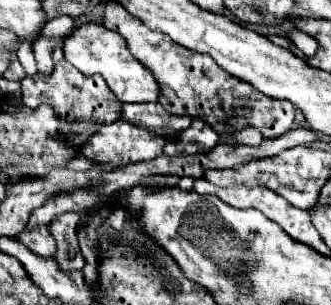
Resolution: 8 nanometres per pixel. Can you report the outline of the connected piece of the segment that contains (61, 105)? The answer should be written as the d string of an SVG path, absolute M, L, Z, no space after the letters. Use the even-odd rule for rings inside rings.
M62 59L58 65L54 65L52 75L32 75L24 77L20 81L22 87L22 103L28 107L38 107L40 103L48 103L54 107L54 111L60 115L60 133L66 137L80 137L80 135L92 135L96 129L100 129L104 123L114 123L120 119L122 105L118 99L108 91L108 85L104 83L102 75L80 75L72 63Z

